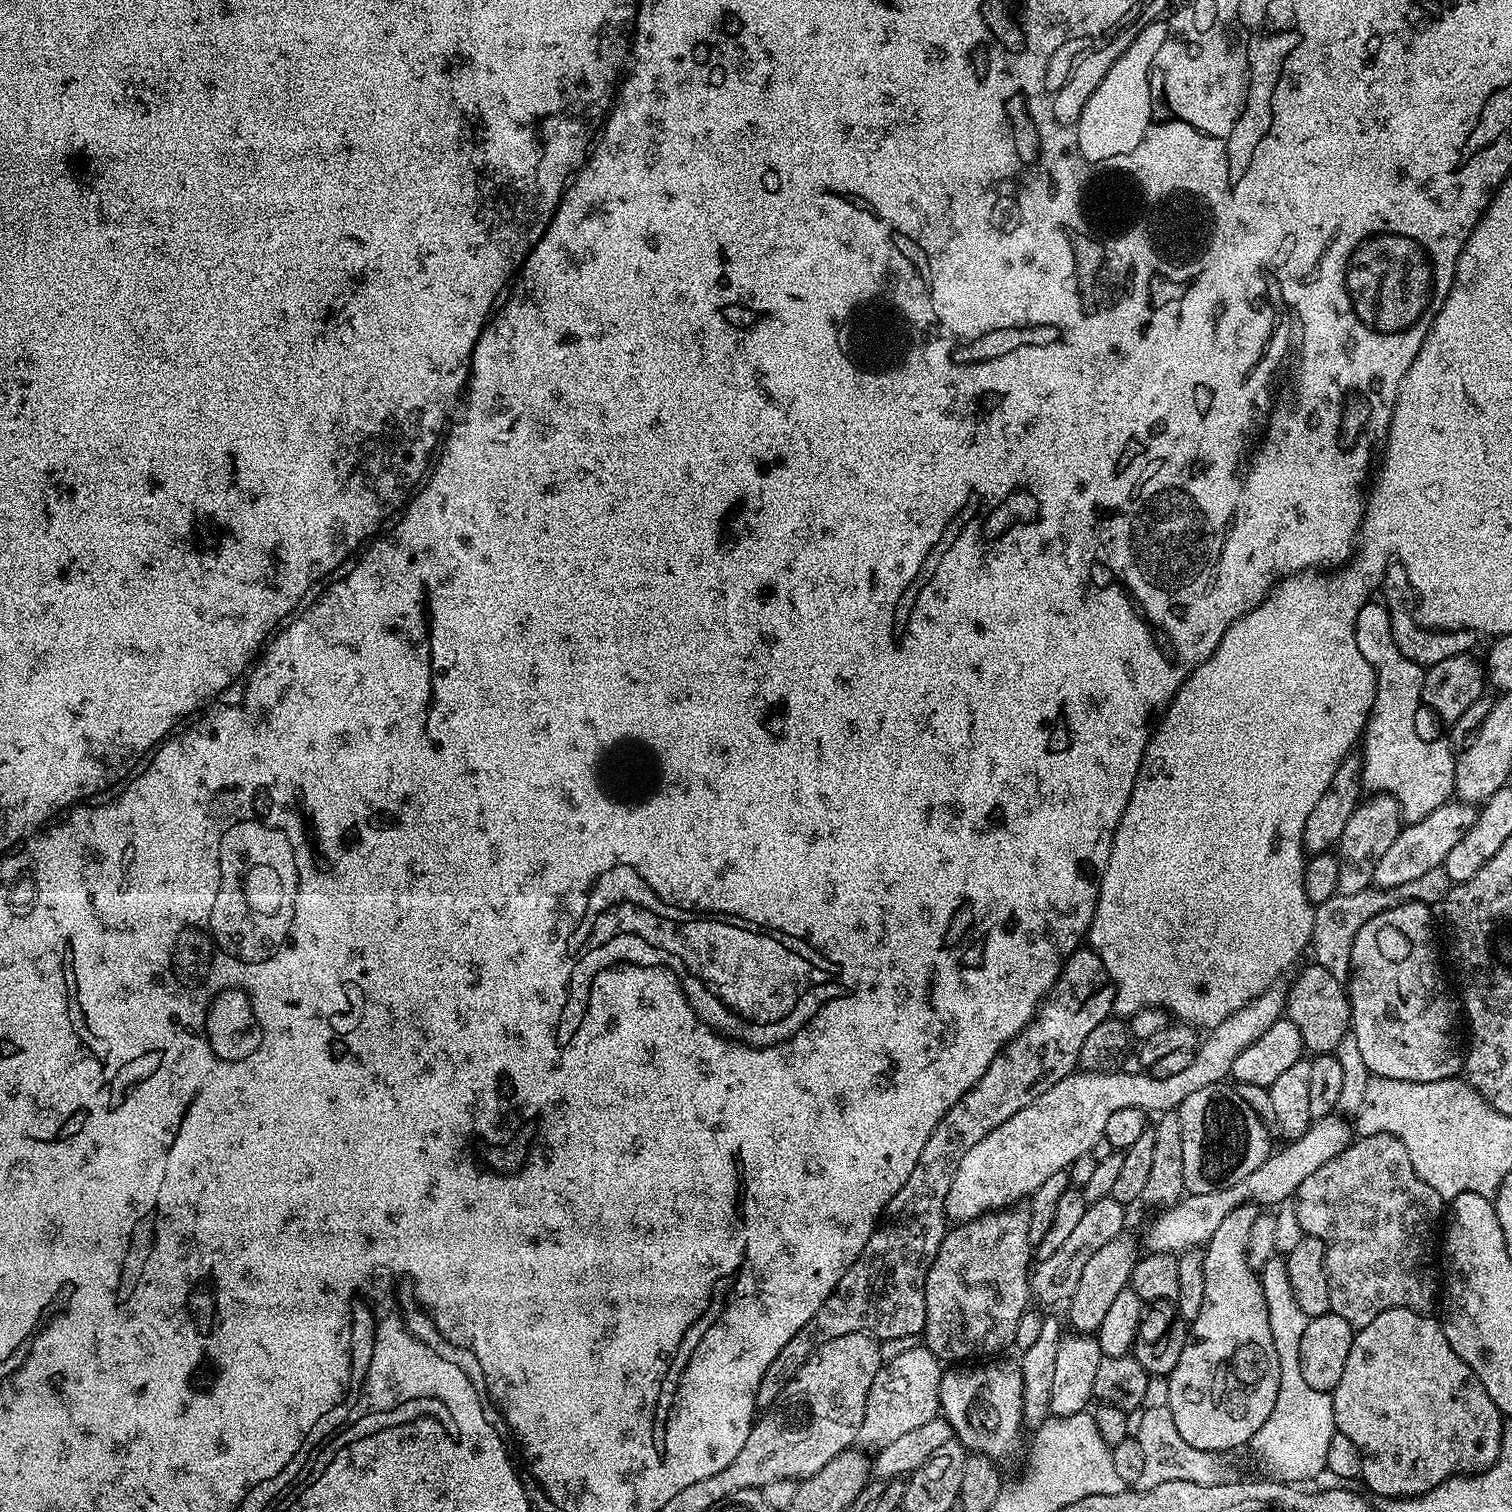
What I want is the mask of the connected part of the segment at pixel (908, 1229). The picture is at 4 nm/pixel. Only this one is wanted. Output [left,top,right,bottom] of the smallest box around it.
[756,946,1114,1410]

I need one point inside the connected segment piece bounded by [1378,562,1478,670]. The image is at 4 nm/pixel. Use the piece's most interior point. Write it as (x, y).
(1427, 646)

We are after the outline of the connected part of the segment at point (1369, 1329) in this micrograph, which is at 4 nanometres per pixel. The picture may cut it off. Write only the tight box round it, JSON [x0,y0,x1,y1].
[1330,1308,1506,1498]

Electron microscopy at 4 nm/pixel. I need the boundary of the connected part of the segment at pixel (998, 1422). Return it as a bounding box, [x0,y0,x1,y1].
[940,1358,1023,1458]

